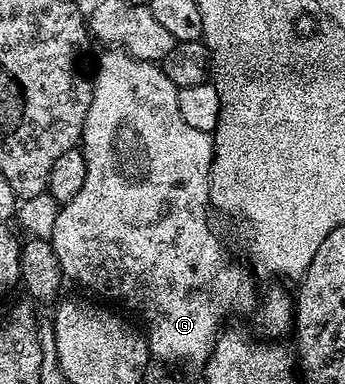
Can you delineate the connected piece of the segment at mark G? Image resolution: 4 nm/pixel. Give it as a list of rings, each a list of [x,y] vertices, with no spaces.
[[[105,48],[102,51],[101,59],[97,62],[97,71],[92,71],[91,74],[93,84],[91,108],[87,108],[87,120],[83,124],[79,143],[79,149],[83,152],[87,164],[87,177],[83,180],[83,189],[70,202],[64,203],[58,209],[51,239],[55,256],[59,256],[61,273],[68,281],[70,278],[71,281],[94,290],[98,294],[96,295],[98,299],[106,298],[106,300],[101,299],[106,303],[122,302],[130,310],[128,311],[130,315],[137,314],[136,321],[143,327],[145,339],[149,341],[150,355],[156,361],[158,358],[161,362],[178,362],[181,366],[201,368],[211,356],[218,334],[222,333],[221,321],[231,317],[232,314],[245,314],[253,306],[254,275],[244,265],[241,267],[237,262],[229,262],[216,232],[209,227],[209,214],[211,215],[209,173],[213,163],[213,136],[207,132],[199,132],[199,128],[191,128],[191,124],[183,120],[183,115],[179,113],[177,86],[171,84],[171,80],[167,80],[160,65],[132,58],[125,50]]]

